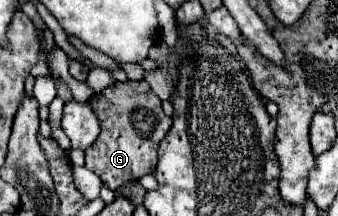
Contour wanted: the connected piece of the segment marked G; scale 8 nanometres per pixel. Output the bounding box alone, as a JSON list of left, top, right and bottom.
[85,83,173,191]

